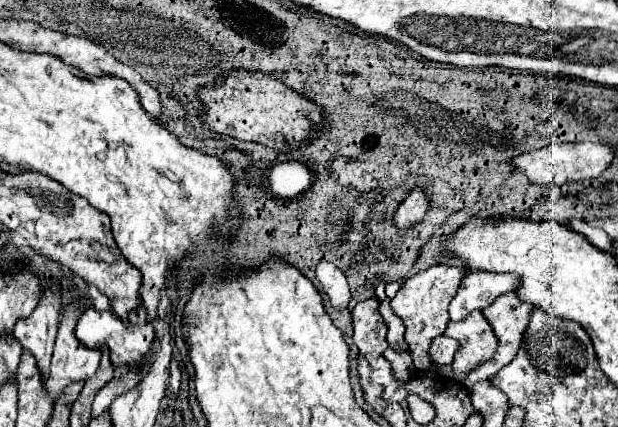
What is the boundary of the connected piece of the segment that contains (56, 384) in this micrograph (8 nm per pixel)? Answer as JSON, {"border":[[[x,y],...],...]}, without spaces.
{"border":[[[73,303],[69,307],[65,307],[63,311],[63,317],[61,317],[61,325],[59,325],[59,333],[57,333],[57,341],[55,341],[55,349],[53,349],[53,359],[51,359],[51,373],[49,373],[49,379],[45,383],[47,387],[47,393],[53,397],[53,399],[59,399],[63,389],[71,383],[77,383],[77,381],[87,381],[91,379],[97,369],[99,369],[99,361],[101,361],[101,351],[99,349],[87,349],[83,347],[77,339],[75,339],[75,323],[81,315],[81,311],[85,309],[83,303]]]}

